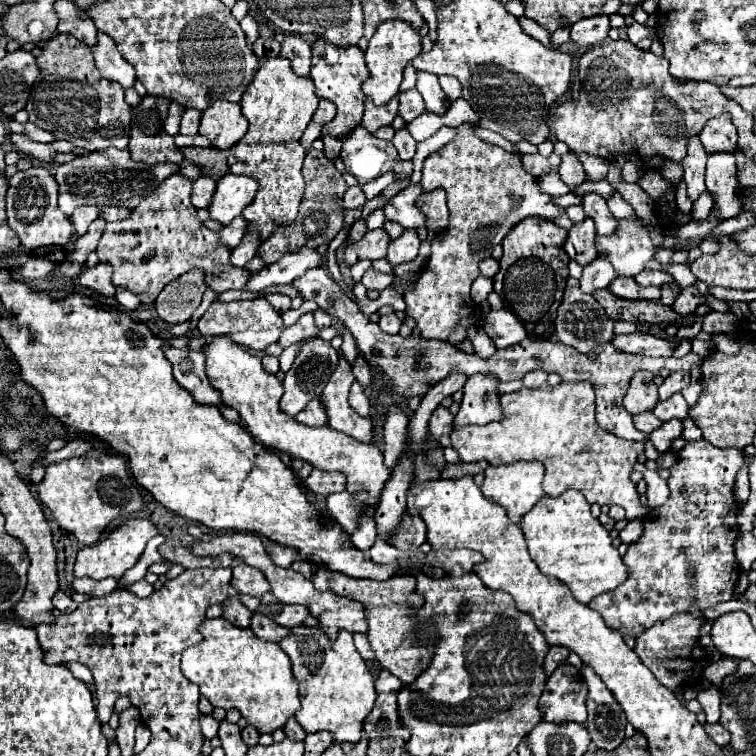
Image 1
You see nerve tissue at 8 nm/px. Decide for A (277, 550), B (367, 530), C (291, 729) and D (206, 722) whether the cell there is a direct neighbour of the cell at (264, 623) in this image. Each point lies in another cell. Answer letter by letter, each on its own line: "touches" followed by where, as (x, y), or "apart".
A: apart
B: apart
C: apart
D: apart

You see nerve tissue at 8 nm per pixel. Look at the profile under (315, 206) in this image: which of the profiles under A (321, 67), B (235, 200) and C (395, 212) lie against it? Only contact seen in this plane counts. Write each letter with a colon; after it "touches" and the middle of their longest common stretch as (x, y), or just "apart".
A: touches (327, 156)
B: apart
C: apart

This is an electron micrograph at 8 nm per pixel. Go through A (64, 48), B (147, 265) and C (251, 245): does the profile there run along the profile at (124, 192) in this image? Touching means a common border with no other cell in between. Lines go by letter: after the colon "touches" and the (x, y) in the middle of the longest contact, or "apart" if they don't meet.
A: touches (107, 148)
B: touches (153, 190)
C: apart

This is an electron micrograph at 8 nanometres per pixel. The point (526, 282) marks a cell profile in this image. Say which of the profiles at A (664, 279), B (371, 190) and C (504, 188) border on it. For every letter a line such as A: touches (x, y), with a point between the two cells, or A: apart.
A: apart
B: apart
C: touches (524, 219)

